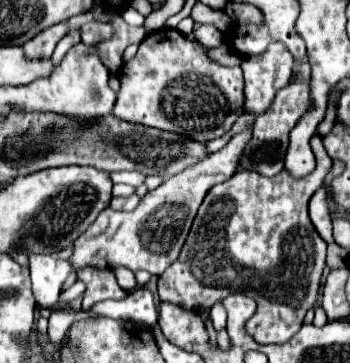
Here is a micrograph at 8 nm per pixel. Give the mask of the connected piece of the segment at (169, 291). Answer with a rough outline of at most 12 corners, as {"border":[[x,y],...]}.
{"border":[[333,166],[237,170],[207,192],[161,302],[255,298],[283,344],[317,302],[327,244],[307,206]]}

